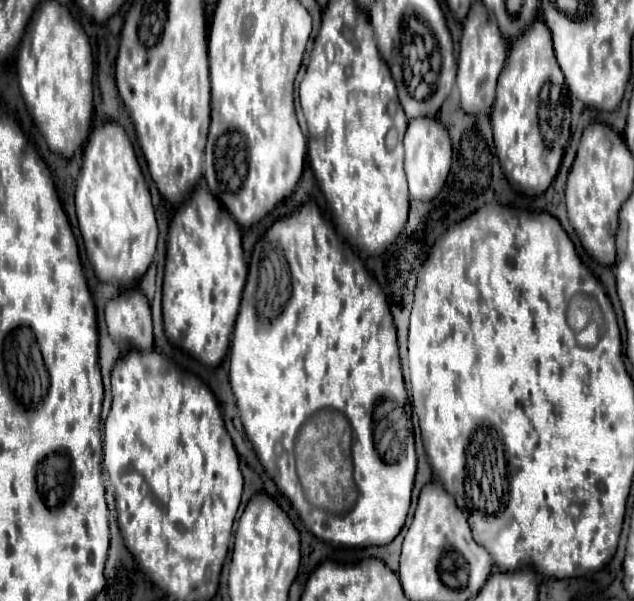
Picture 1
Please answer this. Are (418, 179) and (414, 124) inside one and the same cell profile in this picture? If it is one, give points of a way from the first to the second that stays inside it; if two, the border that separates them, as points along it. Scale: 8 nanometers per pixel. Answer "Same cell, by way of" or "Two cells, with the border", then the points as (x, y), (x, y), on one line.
Same cell, by way of (424, 147)

